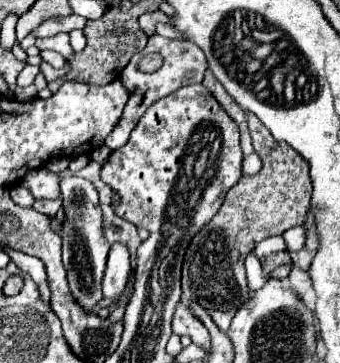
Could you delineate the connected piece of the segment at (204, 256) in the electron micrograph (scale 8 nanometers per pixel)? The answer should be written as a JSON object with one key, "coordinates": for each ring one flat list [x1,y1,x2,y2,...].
{"coordinates":[[245,109,245,115,247,115,247,123,249,123,249,133,251,133,251,139,253,139,253,149,255,149,255,153,261,157,261,161,263,161,263,169,261,169,257,175,253,175,253,177,241,177,239,183,237,183,237,185,225,195,225,201,223,201,219,213,213,217,213,221,211,221,209,225,205,225,205,229,203,229,201,233,197,233,197,235,193,237,193,241,191,241,191,245,189,245,187,253,185,253,185,261,183,261,183,297,181,297,181,301,189,301,189,303,193,301,193,303,197,303,197,305,203,305,203,309,221,309,221,311,229,311,229,309,239,309,241,305,245,305,247,299,251,299,251,293,249,293,249,287,247,287,247,275,245,275,243,257,245,257,249,251,253,251,255,245,257,245,259,241,263,241,265,237,281,235,283,231,301,225,301,223,305,221,307,211,311,209,311,179,309,179,309,165,307,165,307,161,305,161,295,149,291,149,287,143,283,143,283,141,275,141,275,139,271,137,269,129,263,127,261,121,259,121,255,115,247,113,247,109]]}

